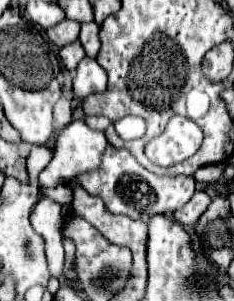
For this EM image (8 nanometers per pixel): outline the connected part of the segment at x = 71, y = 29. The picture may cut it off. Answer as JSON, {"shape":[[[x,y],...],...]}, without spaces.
{"shape":[[[63,19],[59,25],[47,29],[47,37],[57,45],[57,47],[65,47],[71,45],[73,41],[77,41],[79,37],[79,23],[71,21],[71,19]]]}

